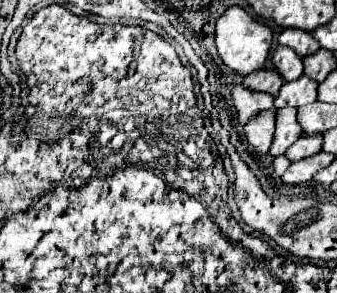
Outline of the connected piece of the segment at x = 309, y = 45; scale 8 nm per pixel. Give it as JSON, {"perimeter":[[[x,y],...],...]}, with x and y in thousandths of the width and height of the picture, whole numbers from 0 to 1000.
{"perimeter":[[[840,99],[840,113],[828,119],[828,147],[864,160],[893,195],[911,195],[947,174],[947,147],[923,126],[923,113],[893,106],[893,99]]]}

